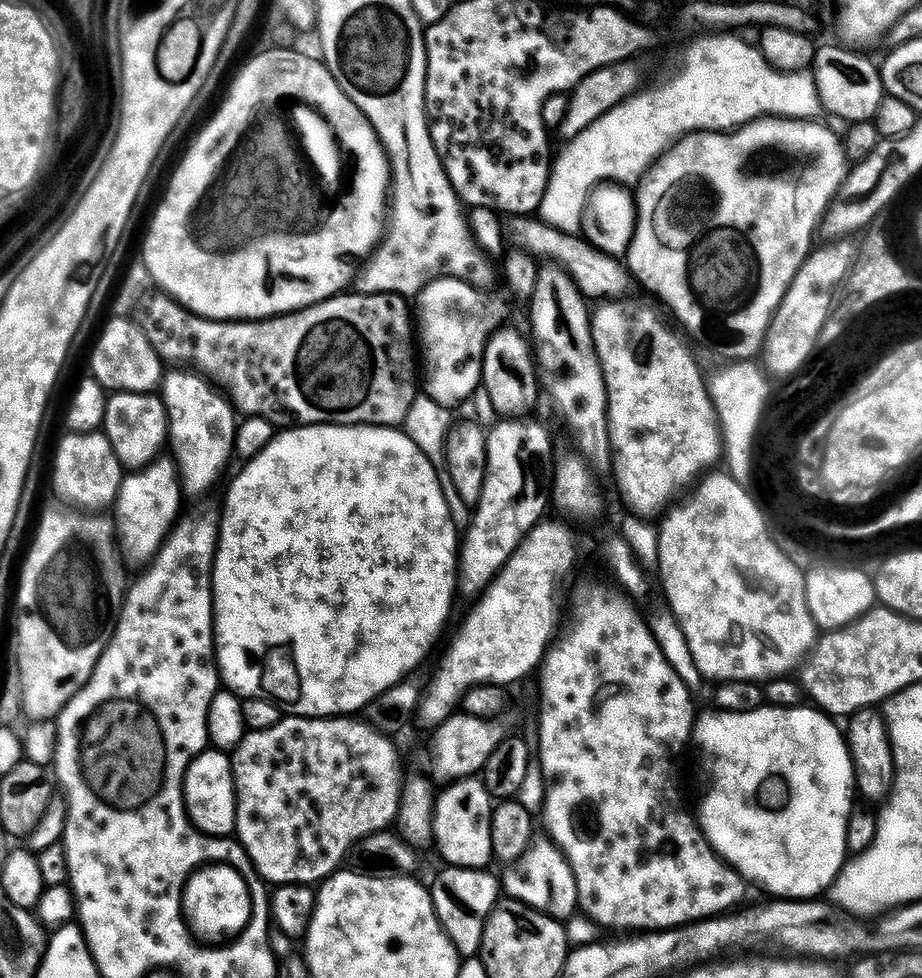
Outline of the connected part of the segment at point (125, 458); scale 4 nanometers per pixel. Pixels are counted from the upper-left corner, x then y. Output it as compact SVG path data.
M117 392L107 397L104 406L104 423L102 431L107 436L110 446L114 446L114 454L120 459L121 465L128 470L139 470L161 459L163 450L169 443L168 411L164 408L163 399L156 394L142 392Z

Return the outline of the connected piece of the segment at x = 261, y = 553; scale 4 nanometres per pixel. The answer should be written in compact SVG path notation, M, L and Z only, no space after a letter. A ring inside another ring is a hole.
M305 424L305 425L303 425L303 426L292 426L292 429L290 429L290 430L289 430L289 432L283 432L283 431L281 431L281 432L280 432L280 433L279 433L279 434L278 434L278 435L276 435L276 436L275 436L275 438L274 438L274 439L272 439L272 441L271 441L271 442L270 442L270 446L266 446L266 450L262 450L262 454L258 454L258 455L257 455L257 456L255 456L255 457L254 457L254 458L253 458L253 460L249 460L249 461L247 461L247 463L245 463L245 464L244 464L244 465L243 465L243 467L244 467L244 469L242 469L242 470L241 470L241 472L240 472L240 473L238 473L238 474L237 474L237 476L236 476L236 477L234 477L234 478L233 478L233 480L232 480L232 485L230 485L230 486L229 486L229 488L228 488L228 497L226 497L226 498L225 498L225 500L224 500L224 517L222 517L222 518L221 518L221 520L218 520L218 539L217 539L217 541L216 541L216 559L215 559L215 560L213 560L213 562L212 562L212 630L213 630L213 633L214 633L214 635L215 635L215 637L216 637L216 666L217 666L217 669L218 669L218 671L219 671L219 673L220 673L220 679L221 679L221 681L222 681L222 684L223 684L223 687L224 687L224 688L225 688L225 689L227 689L227 691L230 691L230 692L235 692L235 693L236 693L236 695L237 695L237 696L239 696L239 697L241 697L241 698L263 698L263 699L266 699L266 700L272 700L272 701L273 701L273 702L274 702L274 703L276 703L276 704L278 704L278 705L281 705L281 706L283 706L283 707L284 707L284 708L285 708L285 709L287 709L287 711L288 711L288 712L289 712L289 713L291 713L291 715L293 715L293 716L307 716L307 717L309 717L309 718L348 718L348 717L351 717L351 716L352 716L352 715L353 715L353 714L358 714L358 713L354 713L354 712L360 712L360 713L363 713L363 712L364 712L364 711L365 711L365 709L367 709L367 707L368 707L368 705L370 705L370 704L372 704L372 703L373 703L373 702L375 702L375 700L376 700L376 699L377 699L377 698L379 698L379 696L380 696L380 695L382 695L382 694L383 694L383 692L392 692L392 691L393 691L393 689L395 689L395 687L394 687L394 686L395 686L395 684L396 684L396 683L398 683L398 682L399 682L399 680L404 680L404 679L406 679L406 678L407 678L407 676L408 676L408 675L410 675L410 674L411 674L411 672L412 672L412 671L414 671L414 670L415 670L415 668L416 668L416 667L418 667L418 666L419 666L419 664L420 664L420 663L422 663L422 662L423 662L423 660L424 660L424 659L426 659L426 658L427 658L427 656L428 656L428 655L430 655L430 654L431 654L431 652L432 652L432 647L434 647L434 646L435 646L435 644L436 644L436 639L438 639L438 638L439 638L439 636L440 636L440 635L442 635L442 634L443 634L443 632L444 632L444 627L446 627L446 626L447 626L447 624L448 624L448 615L450 615L450 614L451 614L451 612L452 612L452 599L454 599L454 598L455 598L455 596L458 596L458 553L459 553L459 550L460 550L460 546L461 546L461 543L462 543L462 540L461 540L461 537L460 537L460 536L459 536L459 535L458 535L458 529L457 529L457 527L456 527L456 523L455 523L455 522L454 522L454 521L453 521L453 520L452 520L452 511L451 511L451 510L450 510L450 506L449 506L449 505L448 505L448 503L447 503L447 502L446 502L446 494L442 494L442 486L441 486L441 485L440 485L440 483L439 483L439 482L438 482L438 474L437 474L437 473L436 473L436 471L435 471L435 470L434 470L434 466L430 466L430 458L426 458L426 454L422 454L422 450L418 450L418 446L414 446L414 442L413 442L413 441L412 441L412 439L410 439L410 438L409 438L409 436L408 436L408 433L407 433L407 432L405 432L405 431L403 431L403 430L401 430L401 429L400 429L400 428L375 428L375 427L374 427L374 426L370 426L370 425L369 425L369 424Z

